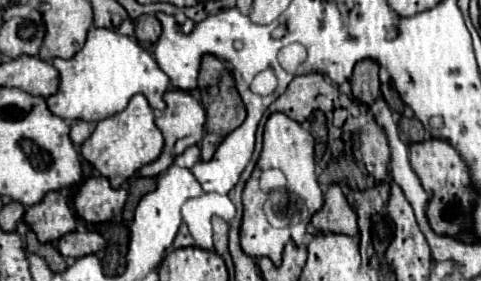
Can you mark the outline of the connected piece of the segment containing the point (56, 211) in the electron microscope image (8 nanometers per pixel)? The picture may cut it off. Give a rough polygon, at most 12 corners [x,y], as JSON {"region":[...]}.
{"region":[[66,191],[28,207],[24,223],[40,243],[76,231]]}

